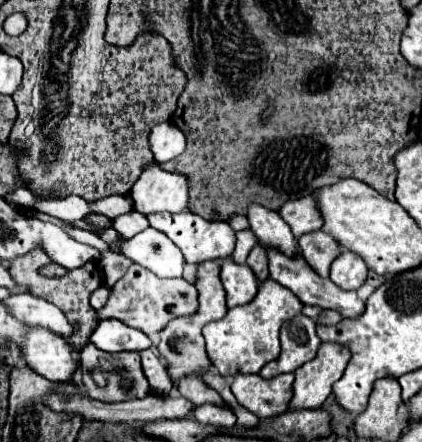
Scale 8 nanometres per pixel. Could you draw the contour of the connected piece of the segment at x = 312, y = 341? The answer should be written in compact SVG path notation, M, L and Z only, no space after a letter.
M303 314L287 320L281 326L281 354L277 360L261 368L263 378L273 378L283 372L295 372L301 364L309 362L319 350L319 336L315 334L315 322Z

